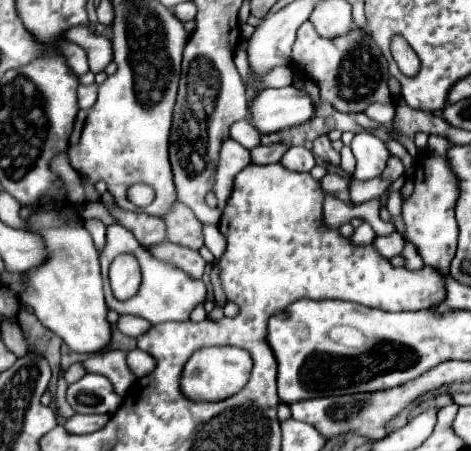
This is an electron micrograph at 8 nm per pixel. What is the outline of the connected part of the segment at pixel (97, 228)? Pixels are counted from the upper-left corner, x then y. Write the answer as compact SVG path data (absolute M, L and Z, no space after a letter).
M98 218L84 220L84 226L86 226L86 230L92 234L96 248L100 250L100 248L104 246L104 240L106 240L106 226L104 226L104 224L102 224L102 220L98 220Z

